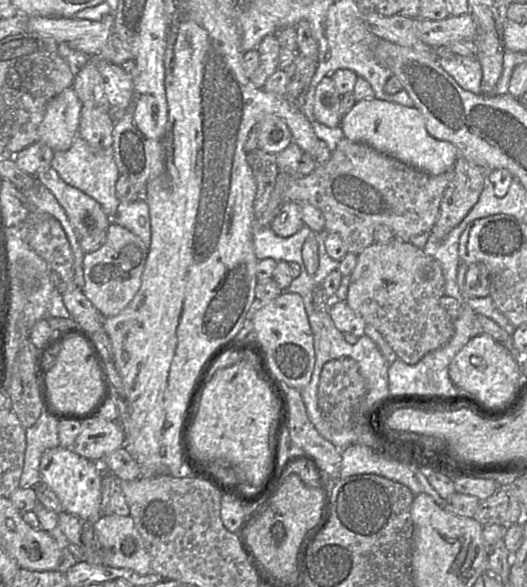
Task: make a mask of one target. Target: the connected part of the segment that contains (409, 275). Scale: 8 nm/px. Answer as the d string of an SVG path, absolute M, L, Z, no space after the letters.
M392 239L387 243L373 243L357 256L357 264L350 274L347 304L376 328L395 351L398 358L409 365L418 363L429 352L441 348L454 333L453 320L441 306L445 280L439 262L409 241Z

